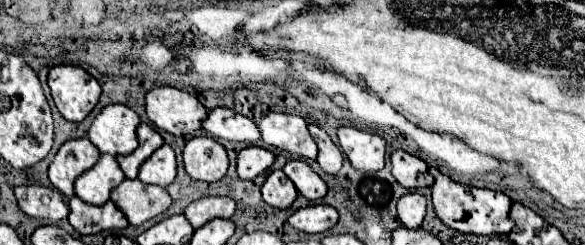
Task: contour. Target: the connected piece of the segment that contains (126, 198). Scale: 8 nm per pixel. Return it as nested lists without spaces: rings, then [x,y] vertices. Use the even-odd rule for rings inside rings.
[[[123,180],[113,192],[111,200],[127,216],[129,224],[139,226],[171,206],[171,196],[165,188],[141,184],[139,180]]]

